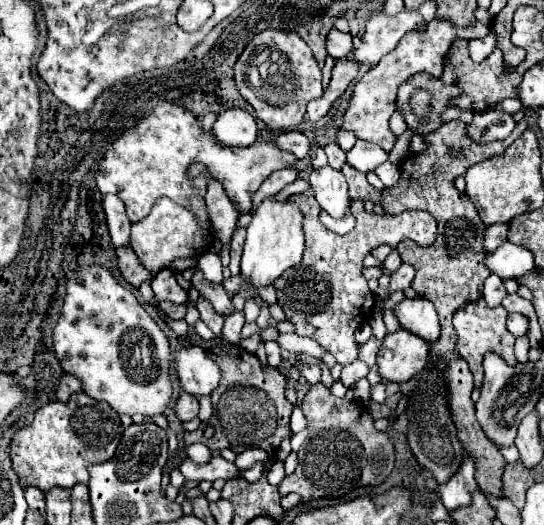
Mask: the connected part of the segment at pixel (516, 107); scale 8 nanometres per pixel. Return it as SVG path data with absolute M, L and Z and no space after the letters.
M507 98L500 102L499 104L493 106L493 109L514 114L519 111L523 111L524 107L518 99Z

